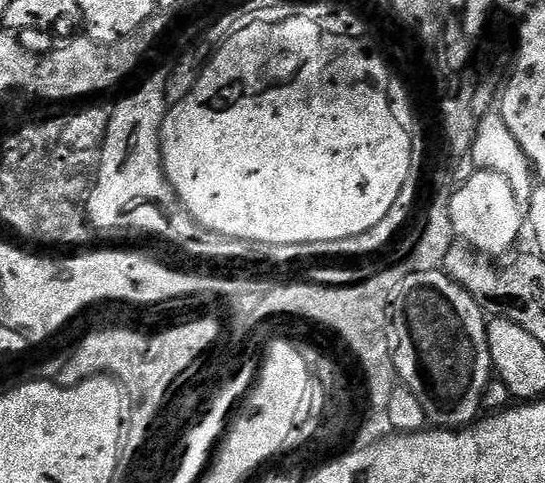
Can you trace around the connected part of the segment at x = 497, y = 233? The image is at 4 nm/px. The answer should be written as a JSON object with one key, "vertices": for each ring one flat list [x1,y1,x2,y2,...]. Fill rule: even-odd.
{"vertices":[[496,171,474,172,458,188,454,188,451,199,453,229,456,236,472,251,480,255,496,257,507,255,515,247,519,234,525,231,525,211,520,199,513,193,513,185]]}

